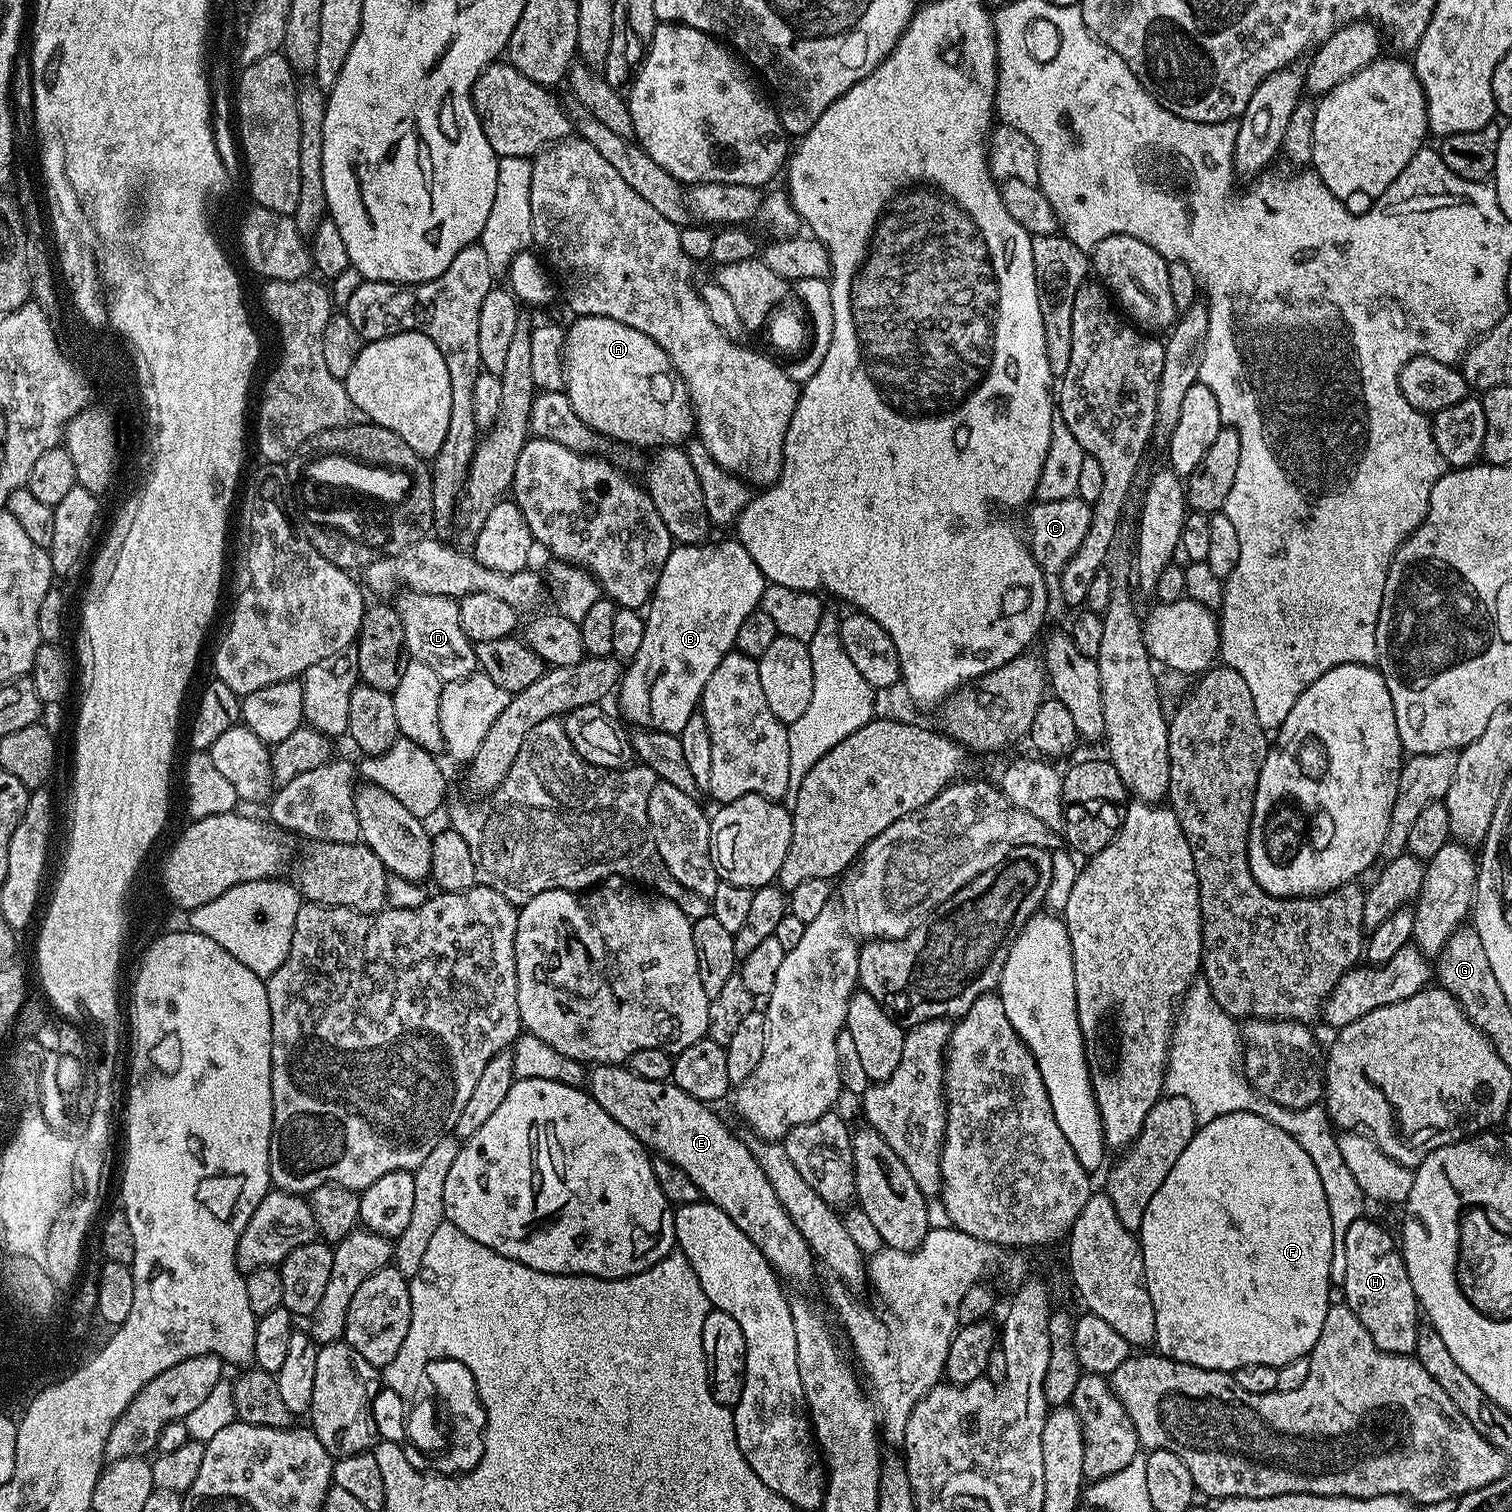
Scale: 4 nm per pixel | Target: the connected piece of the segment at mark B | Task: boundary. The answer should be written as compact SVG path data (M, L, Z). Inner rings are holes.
M731 539L724 540L721 544L712 544L713 542L676 544L673 547L672 553L666 558L666 564L662 566L661 576L658 578L655 592L652 593L651 601L646 608L646 623L644 633L642 634L642 647L638 650L636 657L623 669L622 679L618 685L620 712L630 723L637 724L635 726L637 729L653 728L663 732L680 733L682 726L686 726L687 720L698 710L700 696L704 692L706 682L710 682L710 674L714 674L714 669L717 668L718 662L722 662L722 658L726 658L726 654L735 649L738 629L742 626L742 622L746 622L746 618L750 618L750 614L757 611L760 607L760 599L763 596L766 585L762 570L758 570L758 562L754 562L754 558L750 558L746 546L742 546L739 539Z

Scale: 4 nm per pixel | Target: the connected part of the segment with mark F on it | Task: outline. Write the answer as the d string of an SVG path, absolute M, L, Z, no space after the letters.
M1235 1112L1222 1114L1222 1118L1214 1118L1214 1122L1200 1124L1186 1150L1182 1150L1178 1162L1174 1162L1174 1170L1166 1174L1166 1182L1162 1182L1154 1198L1150 1198L1150 1206L1146 1206L1142 1214L1138 1239L1144 1259L1144 1285L1154 1306L1154 1348L1159 1355L1206 1370L1234 1374L1242 1366L1281 1368L1286 1362L1294 1362L1294 1358L1308 1356L1318 1342L1318 1334L1322 1334L1322 1326L1330 1307L1328 1290L1334 1251L1330 1210L1326 1206L1326 1194L1322 1194L1322 1178L1318 1178L1318 1170L1314 1170L1310 1154L1306 1154L1306 1150L1302 1150L1302 1146L1298 1146L1298 1142L1294 1142L1286 1130L1278 1130L1274 1122L1253 1112Z

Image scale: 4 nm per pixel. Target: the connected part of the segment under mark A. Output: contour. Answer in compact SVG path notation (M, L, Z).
M576 316L573 321L564 333L563 391L570 406L574 406L574 414L595 432L625 446L655 450L661 446L683 445L689 439L687 436L693 435L696 413L688 386L676 373L666 350L662 350L654 338L642 334L642 330L634 330L634 326L626 326L626 322L614 322L614 318Z

